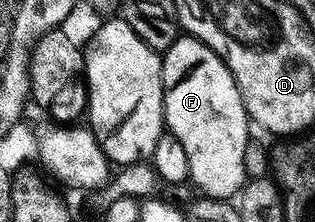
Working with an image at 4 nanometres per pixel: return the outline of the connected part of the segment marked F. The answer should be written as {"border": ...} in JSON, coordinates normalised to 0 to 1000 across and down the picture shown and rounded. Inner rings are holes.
{"border":[[[568,162],[514,257],[514,500],[537,599],[584,644],[613,847],[667,892],[740,892],[781,829],[775,662],[800,622],[762,410],[714,275],[648,189]]]}

